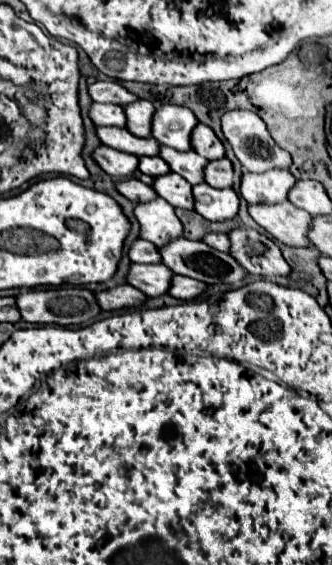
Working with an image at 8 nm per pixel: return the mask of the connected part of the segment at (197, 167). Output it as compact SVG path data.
M160 146L160 158L164 158L168 162L172 172L184 176L190 184L204 182L204 164L208 164L208 160L200 154L196 154L194 150L178 152L174 148Z

